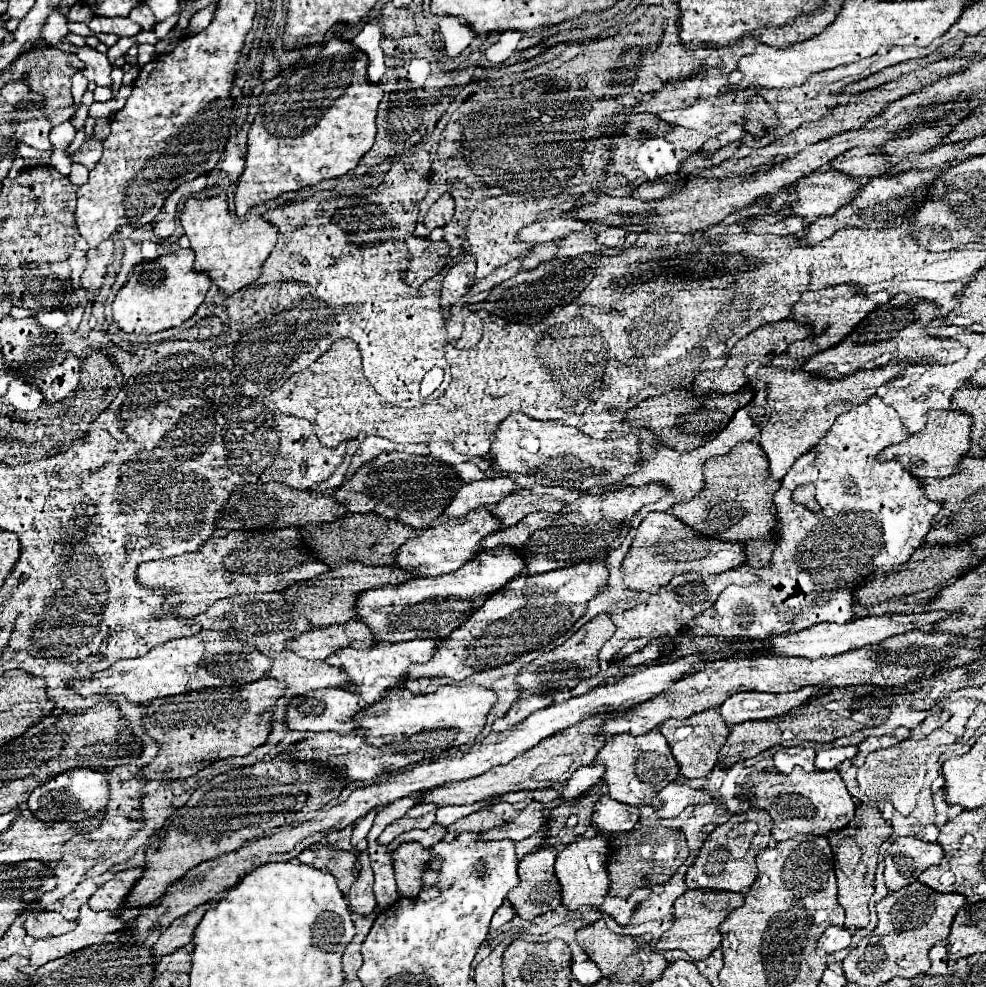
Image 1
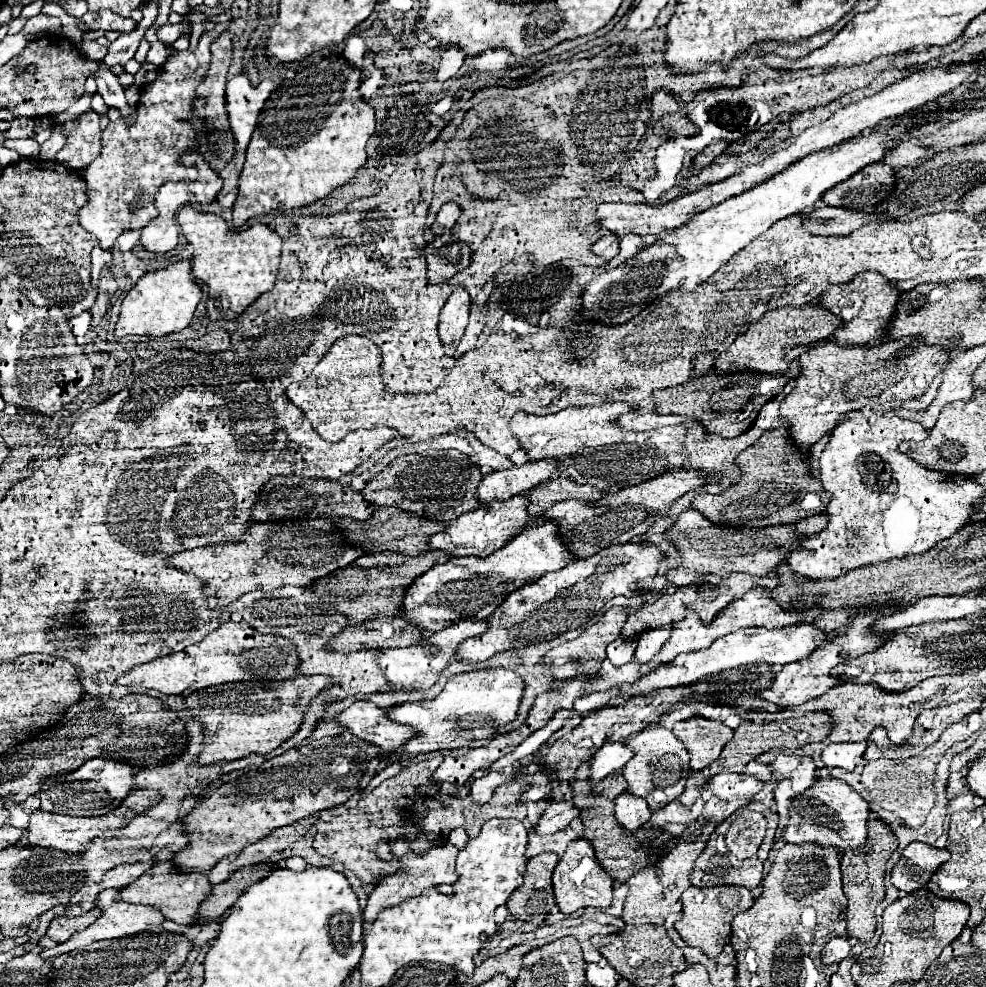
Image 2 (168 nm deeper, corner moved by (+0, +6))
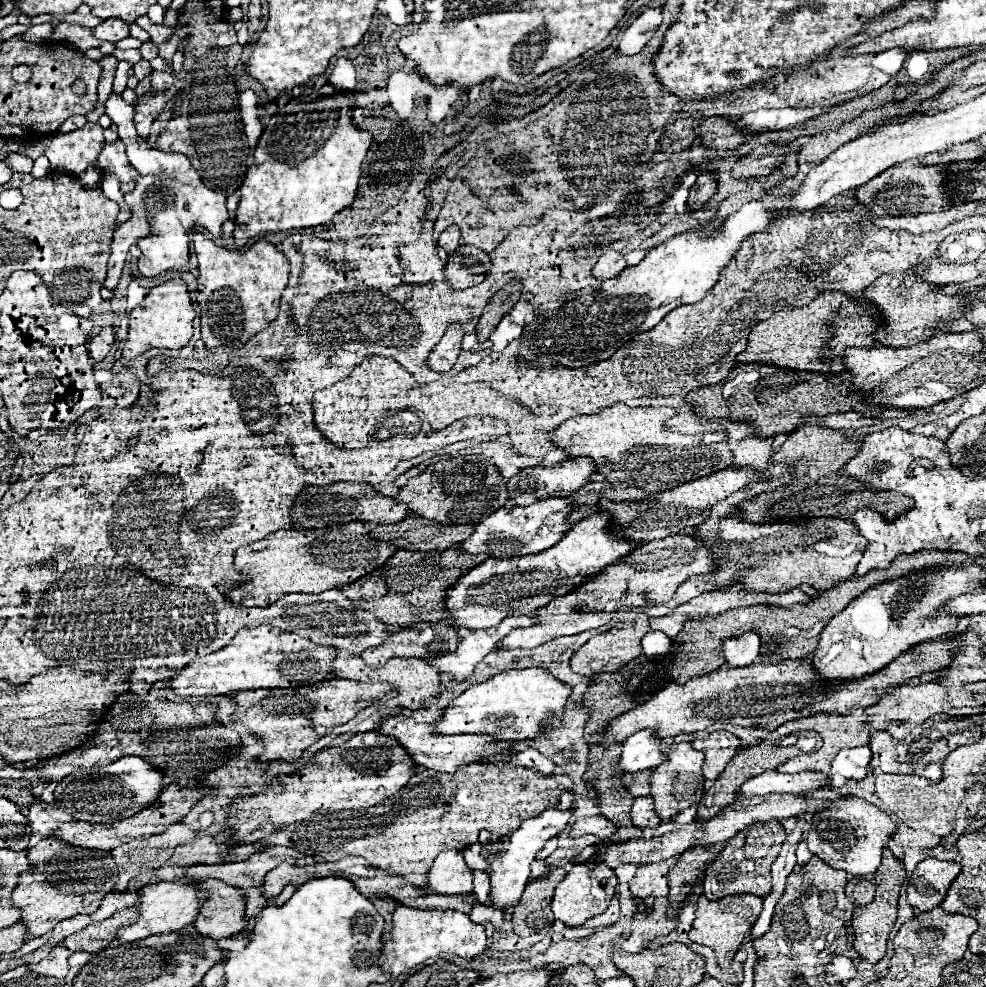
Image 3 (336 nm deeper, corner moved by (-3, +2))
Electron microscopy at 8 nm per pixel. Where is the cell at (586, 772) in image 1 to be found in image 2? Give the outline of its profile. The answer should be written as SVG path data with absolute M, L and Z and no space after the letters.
M605 743L589 761L589 783L595 785L599 781L603 781L609 773L619 771L621 765L625 765L629 759L633 757L633 751L627 749L623 743Z

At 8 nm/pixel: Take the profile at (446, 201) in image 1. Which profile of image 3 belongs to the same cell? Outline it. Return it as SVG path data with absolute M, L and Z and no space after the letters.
M452 225L450 229L446 229L446 231L440 235L438 245L440 245L448 255L452 255L452 253L458 249L458 245L460 245L460 231L458 231L458 227Z

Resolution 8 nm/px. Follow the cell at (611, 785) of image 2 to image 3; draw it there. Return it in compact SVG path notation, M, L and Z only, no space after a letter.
M638 771L638 773L626 773L622 779L626 783L626 789L634 797L650 795L650 773L652 771Z

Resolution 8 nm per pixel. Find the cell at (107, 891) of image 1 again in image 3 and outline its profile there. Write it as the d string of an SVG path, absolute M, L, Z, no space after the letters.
M218 879L202 881L198 887L210 891L210 899L202 905L194 921L196 931L212 939L228 939L246 931L246 897L242 889Z

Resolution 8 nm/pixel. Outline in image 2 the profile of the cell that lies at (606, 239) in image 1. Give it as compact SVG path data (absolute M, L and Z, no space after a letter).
M609 233L609 235L603 235L599 241L595 241L593 243L593 253L597 253L597 255L601 255L603 259L607 259L607 261L611 261L617 253L619 253L619 239L617 239L617 235L615 233Z

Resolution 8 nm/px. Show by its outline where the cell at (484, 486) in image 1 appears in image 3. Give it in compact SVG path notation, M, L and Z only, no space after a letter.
M574 457L562 463L556 463L552 467L528 467L522 469L516 477L508 479L508 493L510 499L516 501L516 505L532 505L534 501L540 499L550 499L550 497L570 497L576 493L582 485L594 481L596 477L596 465L588 457Z

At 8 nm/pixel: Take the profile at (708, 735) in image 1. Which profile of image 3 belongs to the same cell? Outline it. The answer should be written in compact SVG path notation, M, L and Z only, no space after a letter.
M714 731L704 739L696 739L692 743L692 747L706 755L706 761L704 761L704 767L702 767L704 777L716 779L724 771L728 761L740 749L740 739L732 733L728 733L728 731Z

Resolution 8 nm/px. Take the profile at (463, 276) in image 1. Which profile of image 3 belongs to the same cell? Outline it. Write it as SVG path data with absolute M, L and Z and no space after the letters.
M458 323L450 325L448 331L444 333L444 337L440 339L440 343L432 349L432 353L428 355L428 369L432 371L440 371L446 373L454 367L458 353L460 353L460 343L462 343L464 331Z

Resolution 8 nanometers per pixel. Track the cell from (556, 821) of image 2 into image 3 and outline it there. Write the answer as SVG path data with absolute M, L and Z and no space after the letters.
M604 815L598 817L588 817L588 819L578 819L572 827L570 827L570 835L572 837L582 837L584 833L596 835L602 841L608 841L614 833L616 833L616 825L612 821L608 821Z

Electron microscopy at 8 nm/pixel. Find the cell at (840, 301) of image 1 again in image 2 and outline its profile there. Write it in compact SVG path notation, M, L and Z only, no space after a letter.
M861 271L847 285L831 285L819 297L819 305L825 309L831 309L831 313L839 317L843 327L835 329L835 333L831 333L831 337L825 339L823 343L837 343L841 347L869 345L873 341L877 343L877 339L881 339L881 335L885 333L885 327L889 325L889 317L895 311L897 297L899 297L899 291L895 289L895 285L875 271Z

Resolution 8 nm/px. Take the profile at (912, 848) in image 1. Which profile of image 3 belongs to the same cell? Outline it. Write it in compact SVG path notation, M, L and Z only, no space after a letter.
M934 857L924 859L910 877L906 891L908 903L920 911L932 911L934 907L940 907L948 893L948 885L952 885L960 871L962 867L954 861L940 861Z

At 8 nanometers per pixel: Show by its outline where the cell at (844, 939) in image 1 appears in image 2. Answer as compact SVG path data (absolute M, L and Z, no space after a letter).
M831 937L831 939L825 943L825 949L823 949L823 953L821 953L821 961L823 961L825 965L839 963L841 959L845 959L845 957L849 955L849 949L851 949L849 939Z

